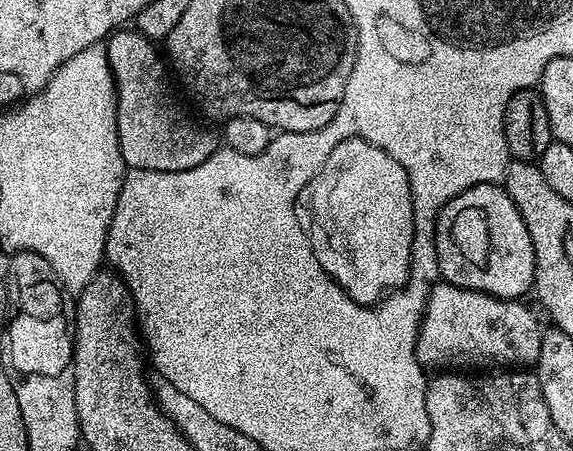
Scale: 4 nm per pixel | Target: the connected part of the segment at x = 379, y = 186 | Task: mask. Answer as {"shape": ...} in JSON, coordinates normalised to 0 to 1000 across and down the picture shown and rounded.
{"shape":[[[602,308],[585,326],[588,335],[569,361],[567,379],[546,397],[539,424],[532,424],[532,459],[553,468],[553,530],[546,530],[546,548],[553,548],[560,583],[567,583],[623,661],[651,670],[651,654],[665,636],[679,627],[693,636],[693,623],[714,610],[710,552],[721,552],[721,430],[714,386],[689,348],[639,308]]]}

